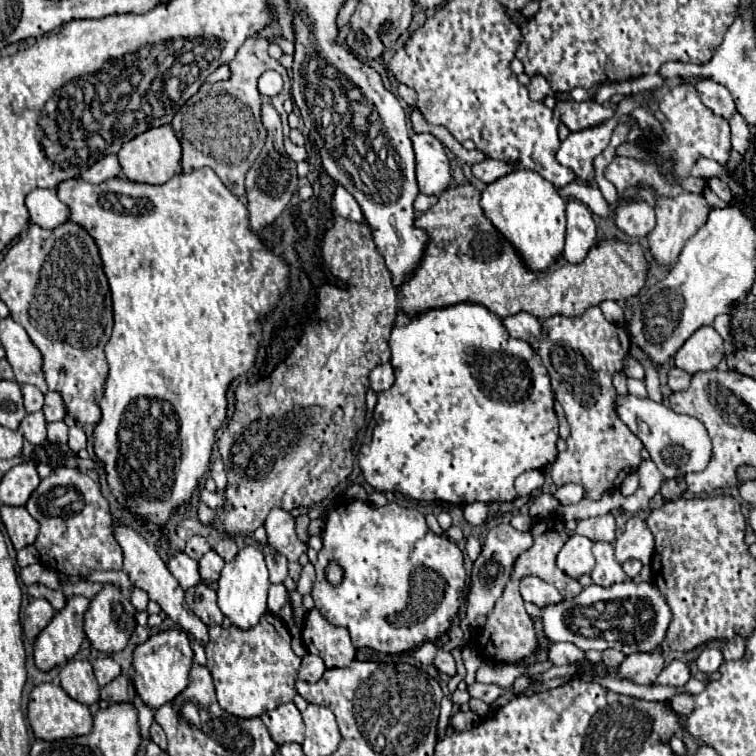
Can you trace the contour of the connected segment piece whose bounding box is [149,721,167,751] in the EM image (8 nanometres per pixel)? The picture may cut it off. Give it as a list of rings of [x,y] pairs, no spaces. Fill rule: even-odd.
[[[153,721],[153,725],[151,725],[151,729],[149,729],[149,739],[153,741],[153,743],[157,743],[163,751],[167,749],[167,739],[165,739],[165,733],[163,733],[163,729]]]

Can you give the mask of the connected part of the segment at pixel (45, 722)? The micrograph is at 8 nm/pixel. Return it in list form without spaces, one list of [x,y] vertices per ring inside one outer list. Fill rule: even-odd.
[[[41,683],[41,685],[33,687],[33,691],[29,695],[27,719],[29,719],[29,725],[35,733],[35,737],[45,739],[45,741],[87,735],[93,727],[93,717],[89,713],[89,707],[71,699],[59,685],[53,685],[53,683]]]

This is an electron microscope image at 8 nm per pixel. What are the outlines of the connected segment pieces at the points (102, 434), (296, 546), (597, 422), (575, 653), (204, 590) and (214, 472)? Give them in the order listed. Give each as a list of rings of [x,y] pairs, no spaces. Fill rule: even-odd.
[[[209,167],[197,169],[193,173],[175,175],[165,185],[145,185],[145,183],[129,181],[125,177],[113,177],[99,185],[93,185],[93,183],[83,181],[81,177],[73,177],[73,179],[61,181],[55,189],[57,189],[59,201],[63,201],[69,207],[69,221],[81,225],[97,243],[103,271],[107,275],[111,297],[113,297],[115,327],[113,327],[113,335],[109,343],[105,345],[105,355],[109,361],[109,375],[107,375],[103,399],[99,401],[103,419],[93,431],[93,449],[95,449],[95,455],[105,463],[111,493],[121,503],[121,507],[129,507],[135,513],[139,513],[145,519],[147,529],[157,533],[157,527],[169,519],[173,509],[179,503],[191,499],[193,491],[199,487],[199,481],[209,469],[209,459],[211,459],[211,451],[215,443],[215,431],[221,427],[227,415],[227,387],[235,377],[245,375],[253,367],[257,347],[261,341],[259,319],[271,307],[275,307],[275,303],[279,301],[279,295],[287,289],[289,267],[285,261],[281,261],[277,255],[265,249],[261,239],[253,231],[249,231],[247,207],[223,185],[223,181]],[[127,197],[141,201],[141,205],[125,205],[123,199]]]
[[[273,509],[267,515],[265,529],[267,529],[269,545],[275,551],[283,553],[289,561],[299,561],[301,553],[309,549],[309,545],[299,541],[299,537],[295,535],[295,519],[283,509]]]
[[[589,307],[583,315],[557,315],[543,321],[543,339],[537,353],[549,371],[551,387],[569,423],[567,451],[557,455],[551,479],[557,487],[567,483],[581,485],[585,497],[593,501],[615,487],[619,489],[623,479],[635,473],[643,461],[643,443],[621,423],[613,409],[617,393],[611,377],[621,369],[623,347],[621,327],[609,323],[599,307]]]
[[[553,643],[549,647],[549,659],[561,667],[561,665],[573,665],[573,663],[581,663],[585,661],[585,651],[575,647],[573,643]]]
[[[199,583],[199,585],[191,587],[191,589],[187,589],[185,591],[185,601],[191,607],[191,611],[197,617],[201,617],[201,621],[205,621],[207,625],[215,625],[215,623],[223,621],[223,615],[217,609],[217,603],[215,603],[217,595],[209,585]]]
[[[215,459],[213,463],[211,463],[211,471],[209,471],[209,475],[215,479],[215,483],[217,483],[217,491],[219,493],[223,493],[223,489],[225,489],[225,481],[223,481],[223,461],[221,459]]]

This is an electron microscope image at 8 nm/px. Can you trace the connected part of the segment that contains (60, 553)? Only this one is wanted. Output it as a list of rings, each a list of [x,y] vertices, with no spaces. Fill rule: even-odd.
[[[57,467],[29,497],[25,509],[39,523],[39,535],[35,549],[39,559],[55,571],[71,575],[87,575],[91,571],[119,571],[123,553],[115,537],[111,535],[113,519],[109,503],[103,497],[99,485],[77,469]]]

